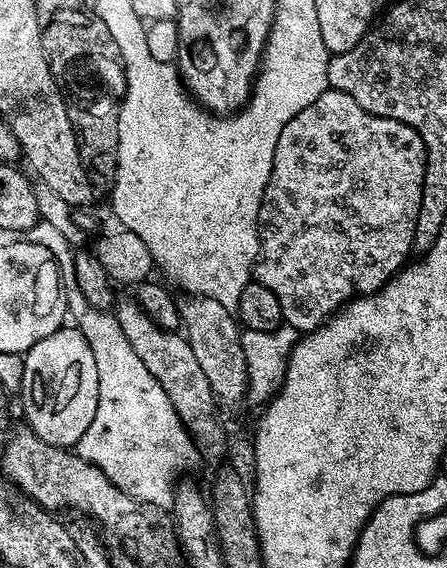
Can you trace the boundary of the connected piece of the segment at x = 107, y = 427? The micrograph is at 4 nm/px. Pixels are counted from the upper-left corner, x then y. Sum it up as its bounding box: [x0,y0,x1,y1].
[23,222,198,510]

